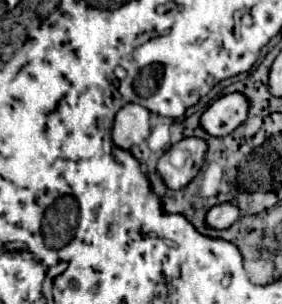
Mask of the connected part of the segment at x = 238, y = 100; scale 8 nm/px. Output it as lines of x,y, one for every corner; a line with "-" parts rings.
241,92
225,94
217,102
213,102
201,116
201,126
211,136
227,136
239,124
245,122
249,110
249,100

